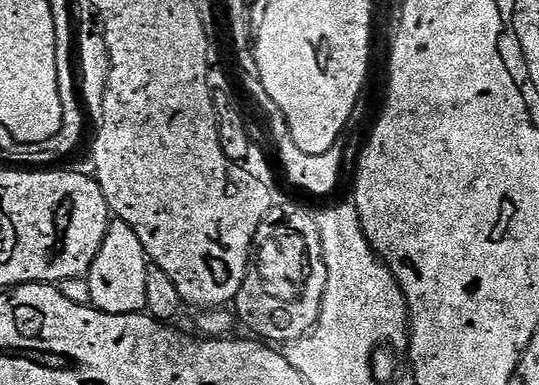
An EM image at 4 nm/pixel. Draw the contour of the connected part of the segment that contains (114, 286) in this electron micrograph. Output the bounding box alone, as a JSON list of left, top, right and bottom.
[88,221,150,315]

